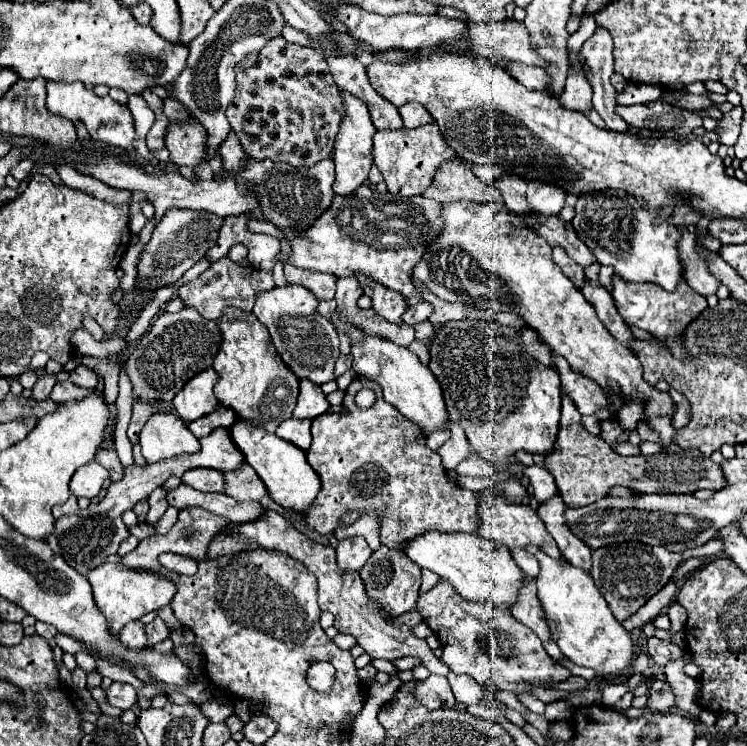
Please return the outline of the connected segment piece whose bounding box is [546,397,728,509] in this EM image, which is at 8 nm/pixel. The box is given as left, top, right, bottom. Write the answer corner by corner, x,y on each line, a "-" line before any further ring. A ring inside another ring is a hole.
562,397
562,417
560,417
560,431
558,437
554,441
554,449
546,455
546,469
552,473
552,477
556,479
556,487
564,499
564,503
572,509
578,507
586,507
602,497
606,497
606,493
614,487
614,485
622,485
628,487
632,491
638,493
686,493
692,495
698,489
712,489
712,491
720,491
724,489
726,477
722,471
722,465
716,465
712,459
702,457
702,453
698,449
682,449
676,443
668,445
668,453
666,451
658,451
656,455
650,457
620,457
618,453
612,451
612,447
602,441
600,437
588,433
582,423
580,423
580,413
574,407
574,403
568,397

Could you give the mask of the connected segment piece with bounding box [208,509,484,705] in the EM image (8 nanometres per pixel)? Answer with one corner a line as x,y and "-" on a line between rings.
264,511
264,517
260,517
260,521
254,521
252,525
228,525
228,533
222,533
220,537
216,537
216,541
212,541
210,549
208,549
208,559
214,559
218,555
230,555
230,553
238,553
244,549
256,549
256,547
264,547
264,549
276,549
282,551
298,561
302,561
310,573
316,575
318,579
318,605
322,611
330,611
334,615
334,627
340,633
348,633
354,635
358,639
358,645
372,657
372,659
386,659
386,661
394,661
398,657
418,657
422,659
424,667
430,669
430,673
434,675
442,675
450,681
452,693
456,697
458,703
464,705
472,705
472,703
482,703
482,685
476,683
472,677
468,675
452,675
452,671
438,661
438,657
434,657
432,649
426,645
426,641
414,637
412,627
422,623
420,613
416,611
408,611
402,613
400,617
386,617
386,611
368,597
366,589
364,589
364,581
360,577
358,571
342,571
336,563
336,553
330,545
320,545
316,541
310,541
308,537
304,537
300,531
296,531
282,515
274,513
274,511

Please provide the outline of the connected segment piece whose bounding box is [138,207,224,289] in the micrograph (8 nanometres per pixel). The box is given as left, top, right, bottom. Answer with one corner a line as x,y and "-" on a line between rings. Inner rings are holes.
178,207
168,209
168,213
164,213
164,217
160,219
160,223
156,225
152,233
152,239
148,241
148,245
144,247
140,255
138,275
144,273
146,277
152,277
154,289
174,285
196,261
200,261
208,253
208,249
216,245
222,223
224,219
212,213
194,211
194,209
178,209

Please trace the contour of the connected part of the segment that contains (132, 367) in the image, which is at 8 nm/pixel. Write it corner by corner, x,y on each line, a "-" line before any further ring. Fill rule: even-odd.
184,307
180,313
162,313
152,329
134,345
126,371
134,385
134,397
142,401
172,401
172,397
196,373
212,367
220,347
216,321
204,321
196,309

